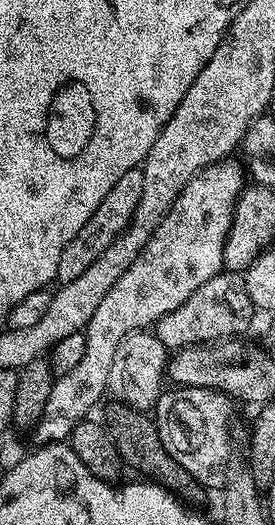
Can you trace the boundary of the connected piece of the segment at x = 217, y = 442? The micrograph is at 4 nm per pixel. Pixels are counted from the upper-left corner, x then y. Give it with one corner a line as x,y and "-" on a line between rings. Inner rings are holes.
173,386
162,391
157,400
155,419
167,454
171,454
171,458
175,458
175,462
179,462
179,466
206,490
221,490
229,483
233,444
229,441
228,420
233,416
233,407
234,401
216,388

